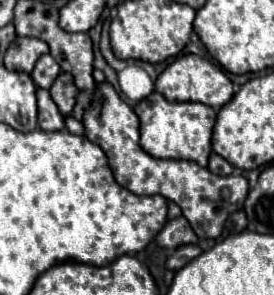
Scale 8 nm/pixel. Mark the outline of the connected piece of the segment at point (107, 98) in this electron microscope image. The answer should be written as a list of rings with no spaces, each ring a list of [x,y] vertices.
[[[108,82],[100,86],[100,96],[100,106],[86,114],[84,126],[86,136],[106,152],[116,182],[134,194],[160,194],[166,200],[176,202],[200,240],[218,238],[226,218],[242,208],[242,202],[246,200],[250,188],[248,180],[244,176],[216,176],[208,168],[186,160],[152,158],[140,148],[140,122],[134,110]]]

